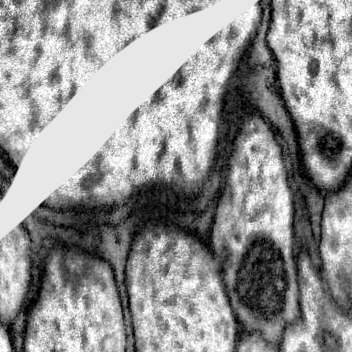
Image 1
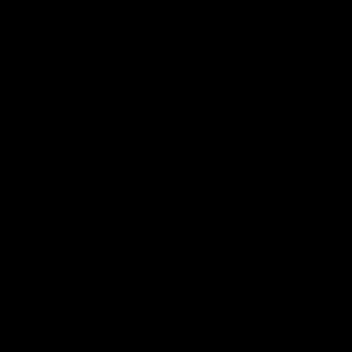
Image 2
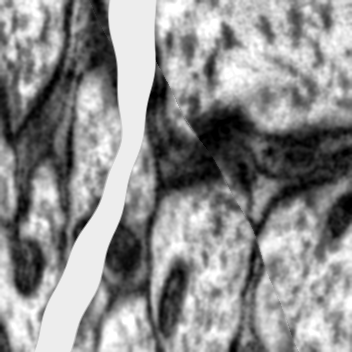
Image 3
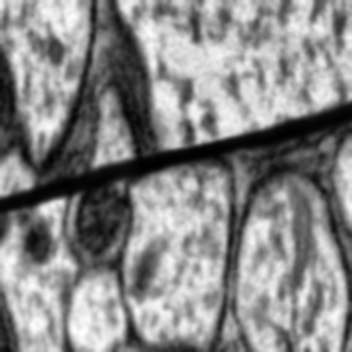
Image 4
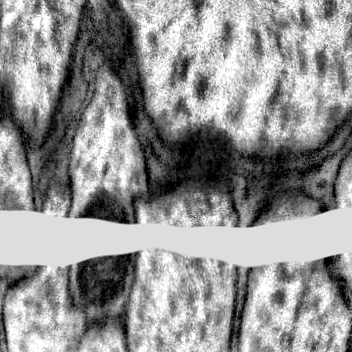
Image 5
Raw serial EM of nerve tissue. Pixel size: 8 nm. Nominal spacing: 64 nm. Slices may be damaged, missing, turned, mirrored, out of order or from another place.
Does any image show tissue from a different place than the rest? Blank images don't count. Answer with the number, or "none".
none

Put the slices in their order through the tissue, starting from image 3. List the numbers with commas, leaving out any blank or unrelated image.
3, 4, 5, 1

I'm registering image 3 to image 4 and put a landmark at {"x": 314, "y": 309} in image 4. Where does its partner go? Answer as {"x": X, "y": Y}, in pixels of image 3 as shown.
{"x": 324, "y": 312}

